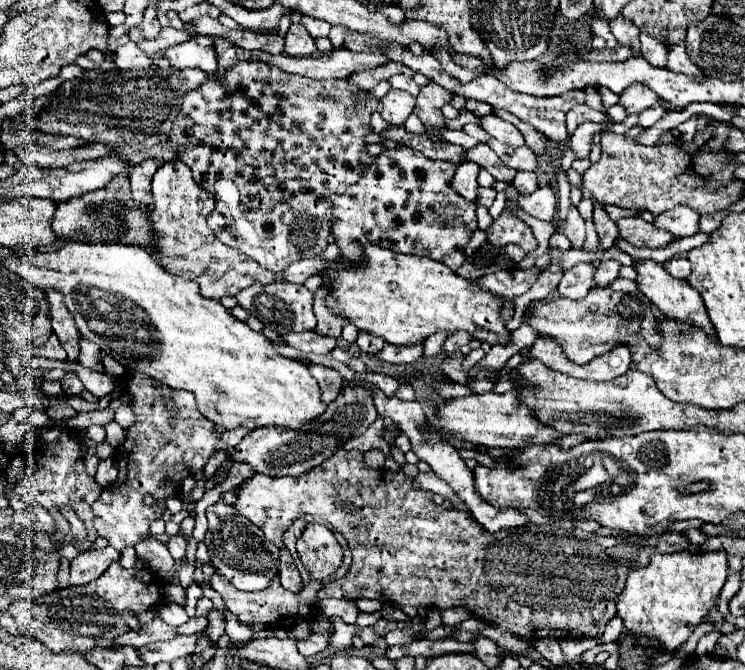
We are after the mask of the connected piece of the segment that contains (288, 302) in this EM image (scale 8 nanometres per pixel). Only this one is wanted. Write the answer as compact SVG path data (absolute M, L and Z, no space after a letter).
M277 280L273 284L253 284L237 292L235 298L239 306L243 306L249 314L261 320L263 326L275 330L277 334L313 330L317 324L313 314L313 294L301 284L289 284L289 282L277 282Z

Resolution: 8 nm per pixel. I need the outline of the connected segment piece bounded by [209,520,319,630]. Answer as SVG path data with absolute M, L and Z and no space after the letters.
M297 520L297 522L293 522L293 526L291 526L291 528L285 532L285 536L283 536L283 542L285 542L287 550L291 552L291 556L293 556L293 560L295 560L295 564L297 564L297 568L299 568L299 572L301 572L301 578L307 582L307 586L303 588L303 592L293 594L293 592L285 590L279 582L273 582L269 588L259 590L259 592L241 592L241 590L237 590L231 582L227 582L221 574L215 572L215 574L211 576L211 582L209 582L211 588L217 590L217 592L223 596L227 608L231 610L231 614L233 614L241 624L247 624L247 626L251 626L253 630L293 628L295 624L299 624L299 622L303 622L303 620L313 622L313 620L319 616L319 610L317 610L317 604L319 604L319 598L317 598L319 584L317 584L315 580L309 580L307 570L305 570L305 566L299 562L297 552L295 552L295 542L297 542L297 538L301 536L303 530L305 530L305 522L303 522L303 520Z

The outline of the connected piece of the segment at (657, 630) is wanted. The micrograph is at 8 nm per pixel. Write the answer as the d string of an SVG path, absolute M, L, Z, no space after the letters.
M725 550L653 554L647 566L629 572L623 592L617 596L617 614L633 634L657 636L663 652L673 652L687 642L695 626L717 606L719 592L727 580L729 566Z

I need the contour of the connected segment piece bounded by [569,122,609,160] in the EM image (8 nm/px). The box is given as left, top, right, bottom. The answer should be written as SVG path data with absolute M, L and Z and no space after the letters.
M585 122L585 124L581 124L581 126L573 132L569 144L571 144L571 150L573 150L573 154L575 154L577 160L589 158L593 136L595 136L597 130L601 130L601 128L605 128L605 126L609 126L609 124L591 124L591 122Z

